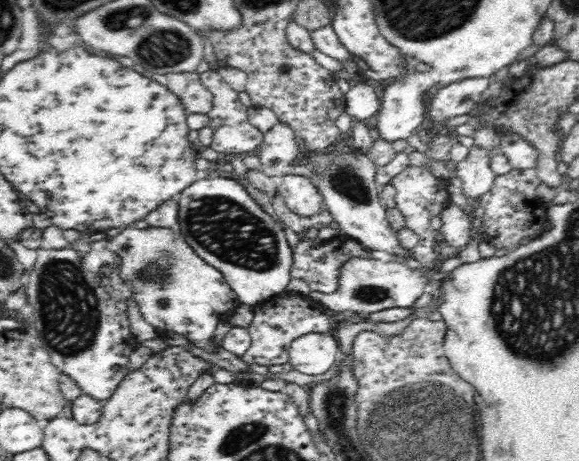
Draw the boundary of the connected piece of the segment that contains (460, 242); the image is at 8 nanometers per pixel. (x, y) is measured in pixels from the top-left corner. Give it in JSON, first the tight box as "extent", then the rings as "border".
{"extent":[439,200,472,247],"border":[[[450,200],[445,208],[441,209],[441,229],[439,230],[440,241],[446,246],[465,247],[471,238],[472,217],[470,212],[465,212]]]}

